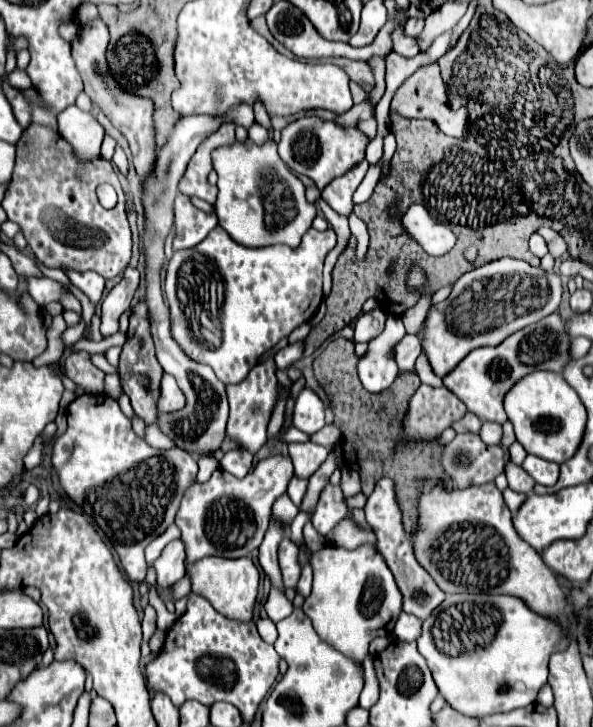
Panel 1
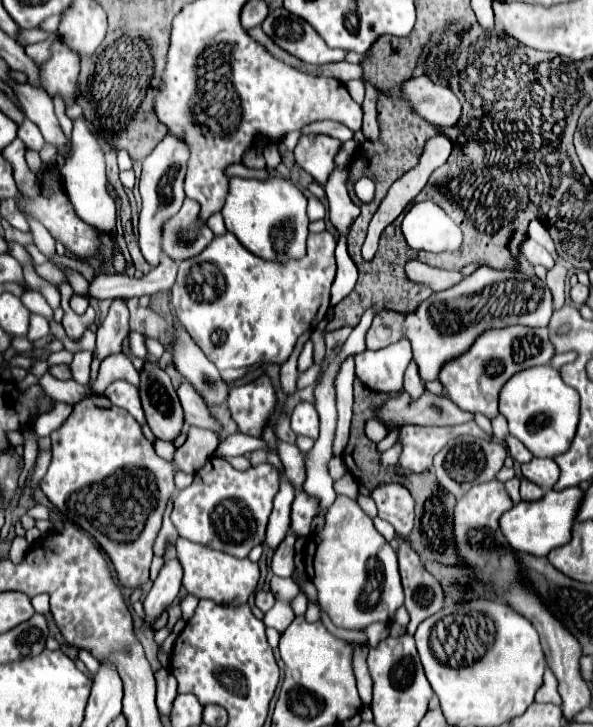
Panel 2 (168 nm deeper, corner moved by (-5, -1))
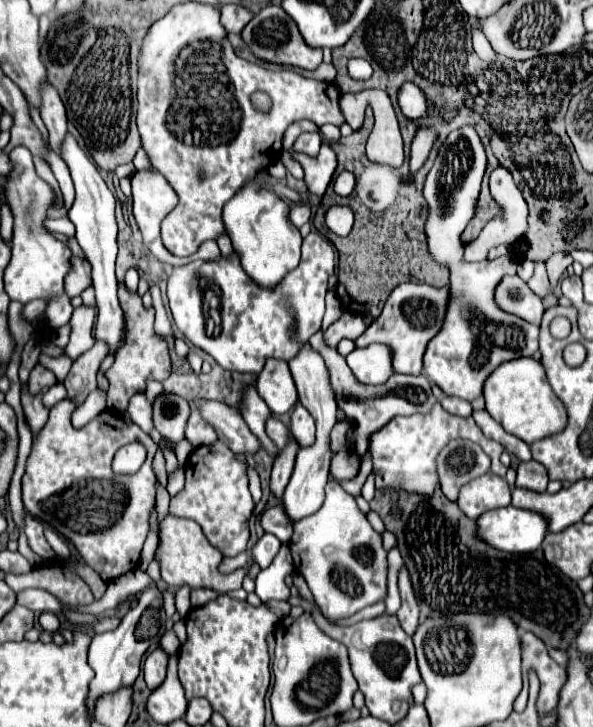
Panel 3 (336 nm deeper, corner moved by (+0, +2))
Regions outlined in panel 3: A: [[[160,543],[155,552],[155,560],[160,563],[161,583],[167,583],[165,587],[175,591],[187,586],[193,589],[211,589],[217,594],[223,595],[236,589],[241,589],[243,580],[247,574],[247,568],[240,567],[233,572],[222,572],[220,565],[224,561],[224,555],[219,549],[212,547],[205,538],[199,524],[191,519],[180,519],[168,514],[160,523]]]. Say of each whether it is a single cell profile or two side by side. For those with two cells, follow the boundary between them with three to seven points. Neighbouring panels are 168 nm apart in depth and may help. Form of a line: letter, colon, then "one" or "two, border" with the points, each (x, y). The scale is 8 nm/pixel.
A: one

